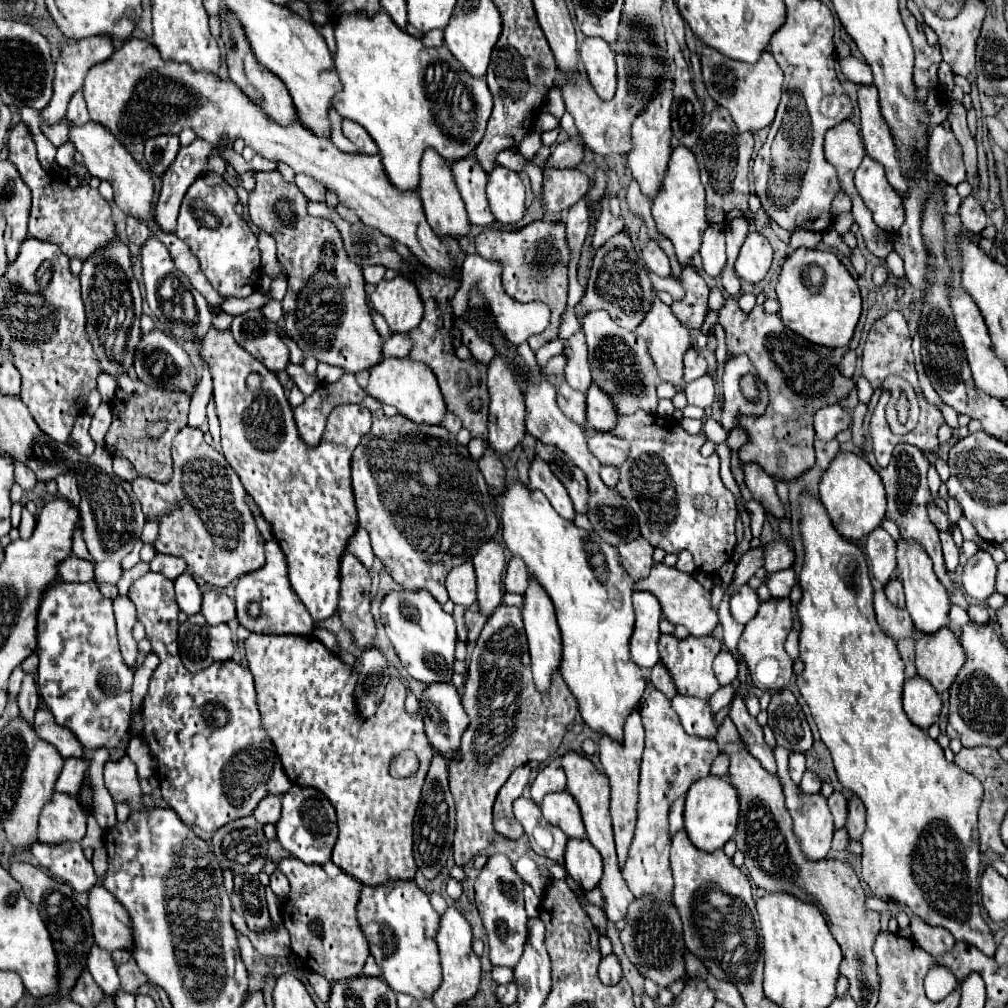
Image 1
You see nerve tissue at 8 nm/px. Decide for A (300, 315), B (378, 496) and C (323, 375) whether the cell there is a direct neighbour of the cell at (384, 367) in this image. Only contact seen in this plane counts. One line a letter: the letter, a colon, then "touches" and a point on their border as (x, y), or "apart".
A: touches (375, 364)
B: touches (419, 422)
C: apart

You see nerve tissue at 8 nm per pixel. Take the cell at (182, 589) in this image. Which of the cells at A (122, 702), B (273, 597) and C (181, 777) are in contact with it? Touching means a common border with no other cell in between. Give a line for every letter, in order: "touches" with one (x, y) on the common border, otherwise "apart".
A: apart
B: apart
C: touches (175, 596)

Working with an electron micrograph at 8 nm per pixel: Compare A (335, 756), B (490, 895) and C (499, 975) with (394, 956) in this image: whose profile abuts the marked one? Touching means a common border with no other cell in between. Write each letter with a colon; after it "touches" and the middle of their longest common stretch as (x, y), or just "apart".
A: touches (387, 880)
B: apart
C: apart

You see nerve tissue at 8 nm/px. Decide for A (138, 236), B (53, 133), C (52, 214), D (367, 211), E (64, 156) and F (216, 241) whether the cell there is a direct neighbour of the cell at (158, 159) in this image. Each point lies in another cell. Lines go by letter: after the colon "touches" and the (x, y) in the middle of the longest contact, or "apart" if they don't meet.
A: apart
B: apart
C: apart
D: touches (160, 135)
E: apart
F: apart

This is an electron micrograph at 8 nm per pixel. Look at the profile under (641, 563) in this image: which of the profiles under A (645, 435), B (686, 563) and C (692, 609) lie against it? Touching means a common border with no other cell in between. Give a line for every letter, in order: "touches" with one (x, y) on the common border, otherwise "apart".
A: touches (648, 541)
B: apart
C: touches (646, 575)

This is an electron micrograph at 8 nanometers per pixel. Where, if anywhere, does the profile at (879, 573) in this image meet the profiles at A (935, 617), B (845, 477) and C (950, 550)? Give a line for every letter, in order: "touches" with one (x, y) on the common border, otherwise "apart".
A: touches (894, 554)
B: touches (869, 532)
C: apart

